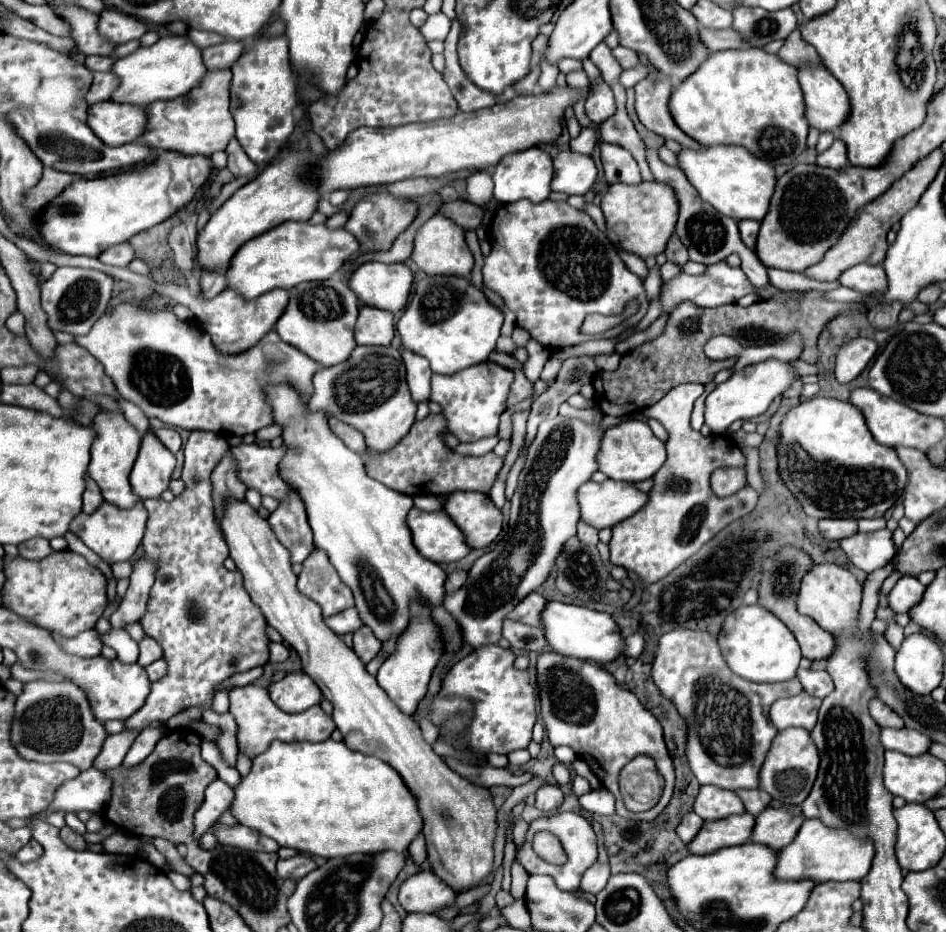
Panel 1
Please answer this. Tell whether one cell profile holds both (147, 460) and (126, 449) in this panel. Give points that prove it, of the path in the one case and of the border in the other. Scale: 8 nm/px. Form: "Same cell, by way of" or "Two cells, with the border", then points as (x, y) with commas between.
Two cells, with the border (140, 501), (139, 496), (135, 494), (129, 482), (129, 476), (141, 447), (142, 435)

